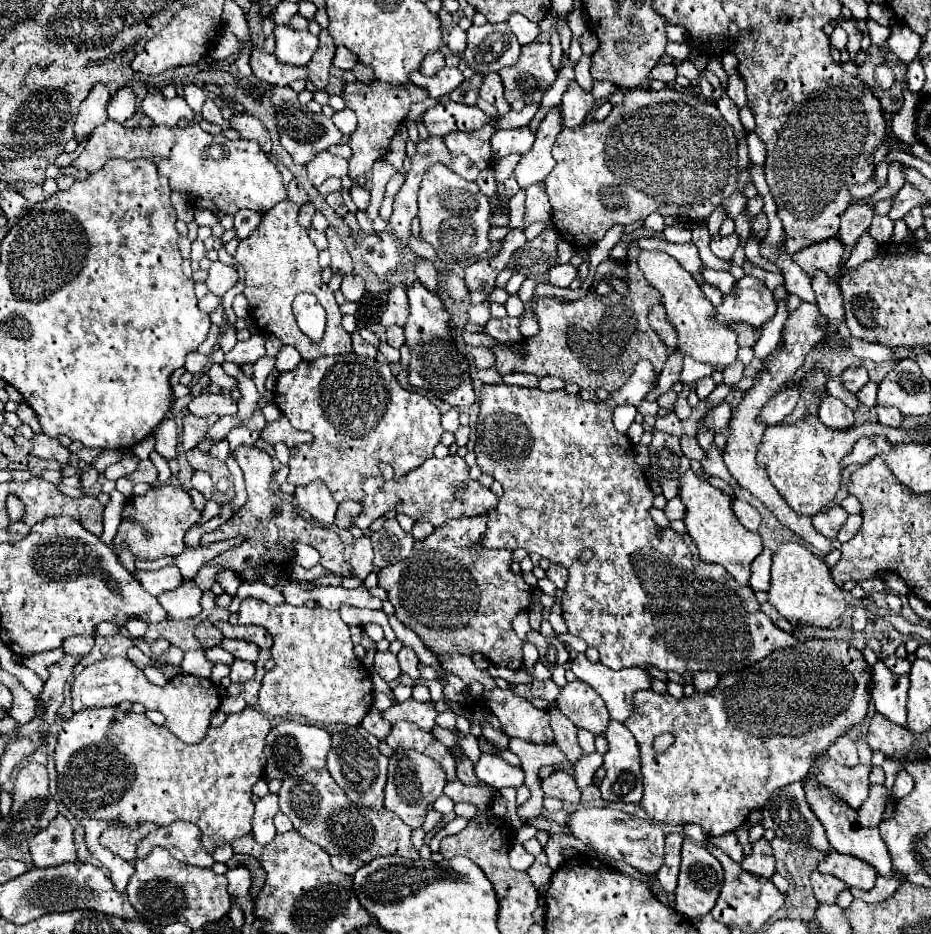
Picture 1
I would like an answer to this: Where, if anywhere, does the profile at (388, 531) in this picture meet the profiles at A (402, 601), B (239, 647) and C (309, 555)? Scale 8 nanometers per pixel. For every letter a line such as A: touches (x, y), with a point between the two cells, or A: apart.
A: touches (401, 560)
B: apart
C: apart

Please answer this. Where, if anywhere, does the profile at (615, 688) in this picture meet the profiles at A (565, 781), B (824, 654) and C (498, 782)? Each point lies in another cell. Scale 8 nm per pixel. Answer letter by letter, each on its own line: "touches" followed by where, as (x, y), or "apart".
A: apart
B: touches (634, 701)
C: apart

